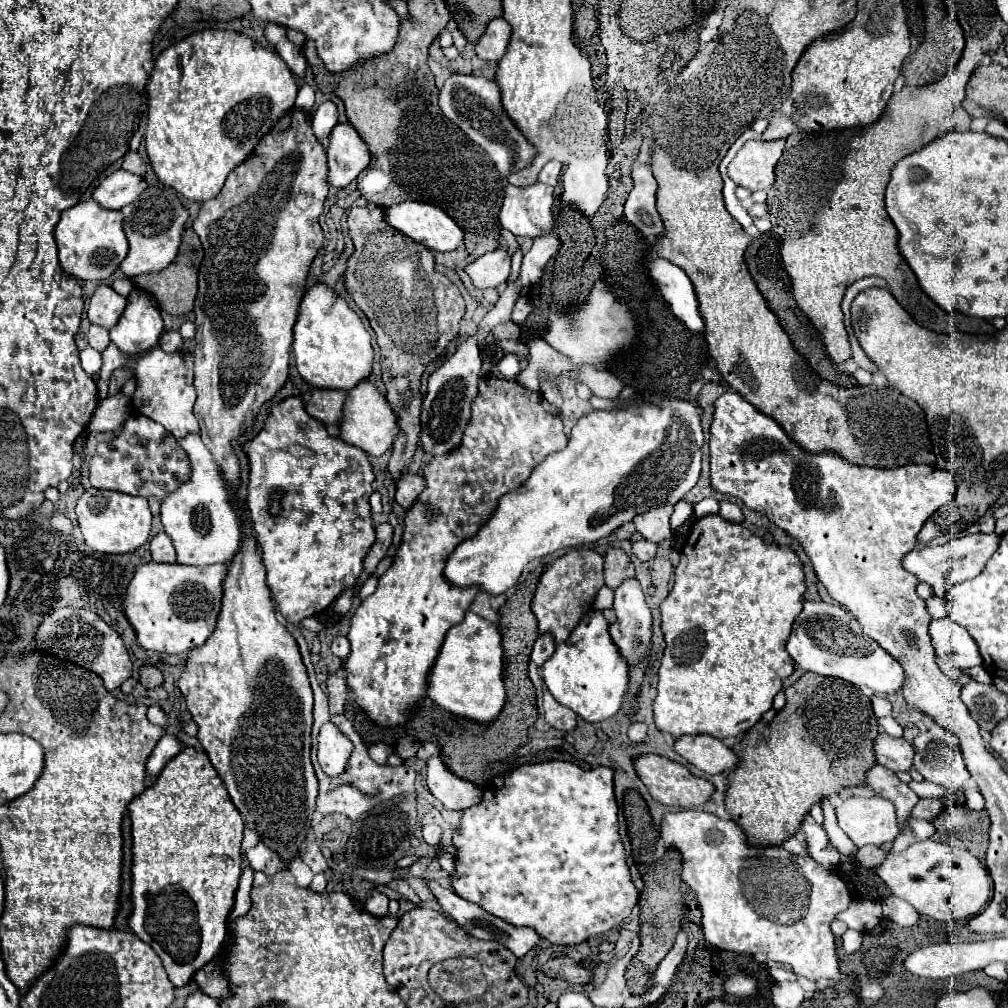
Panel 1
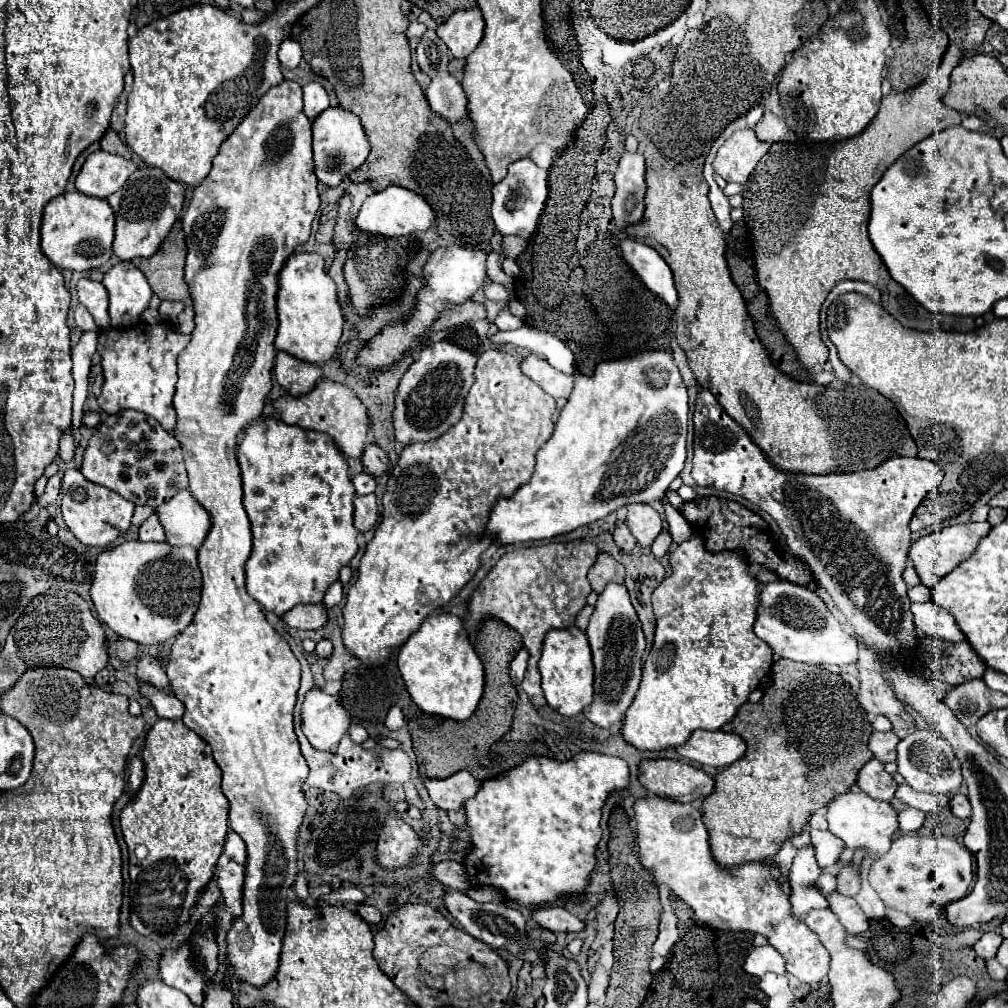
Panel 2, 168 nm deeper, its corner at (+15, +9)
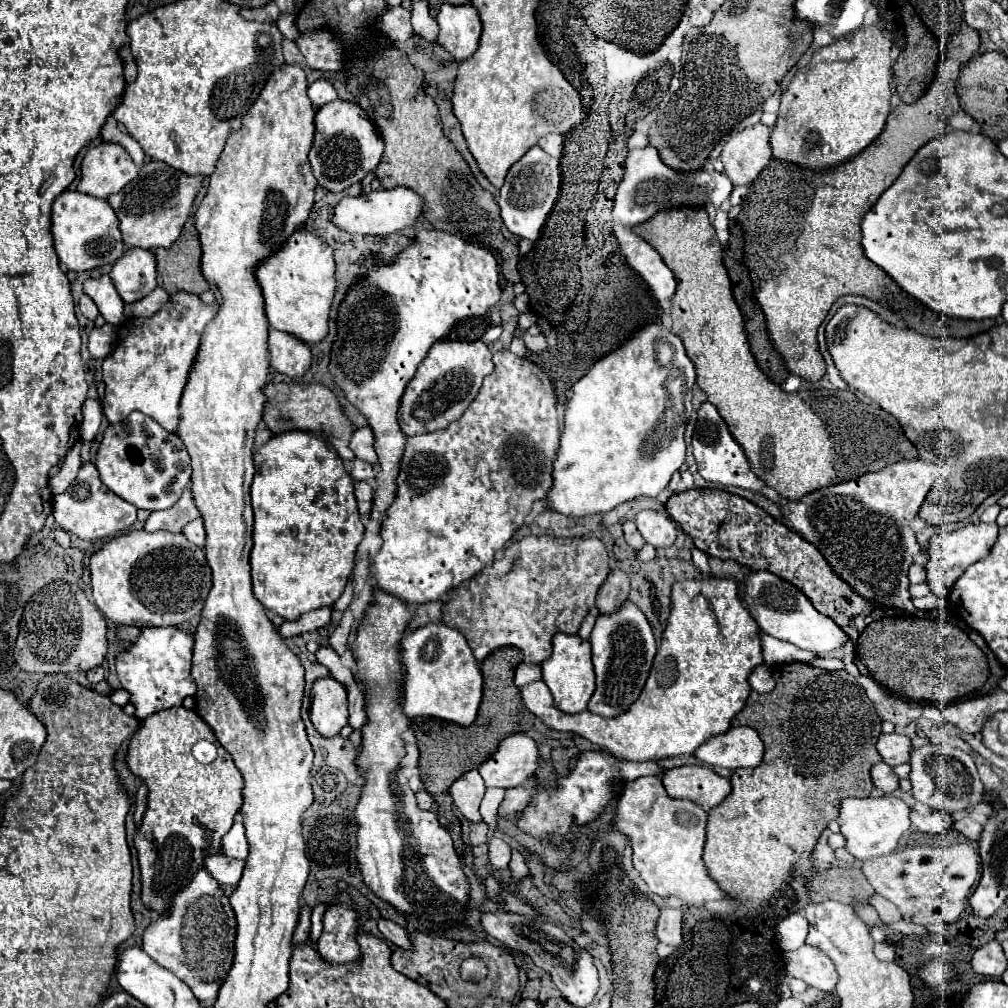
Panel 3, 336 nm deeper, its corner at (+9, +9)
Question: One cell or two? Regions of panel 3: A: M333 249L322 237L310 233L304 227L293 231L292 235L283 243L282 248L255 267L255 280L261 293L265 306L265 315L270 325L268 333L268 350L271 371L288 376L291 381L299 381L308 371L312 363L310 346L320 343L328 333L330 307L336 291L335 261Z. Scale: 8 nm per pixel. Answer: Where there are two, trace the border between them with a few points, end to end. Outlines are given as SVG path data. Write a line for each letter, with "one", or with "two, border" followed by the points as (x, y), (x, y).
A: two, border (270, 328), (290, 333), (309, 346)

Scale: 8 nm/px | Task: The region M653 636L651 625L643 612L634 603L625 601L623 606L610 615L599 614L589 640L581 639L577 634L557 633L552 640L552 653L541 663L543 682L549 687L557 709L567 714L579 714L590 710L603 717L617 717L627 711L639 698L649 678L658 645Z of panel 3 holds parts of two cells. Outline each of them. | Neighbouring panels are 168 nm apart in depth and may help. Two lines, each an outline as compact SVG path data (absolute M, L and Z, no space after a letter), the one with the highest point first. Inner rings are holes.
M627 600L617 612L598 615L589 641L596 689L589 700L588 710L608 718L622 715L639 698L657 654L658 645L651 625L643 612Z
M557 633L552 640L552 653L540 667L543 682L549 687L557 709L567 714L588 710L589 700L596 689L596 673L589 640L581 639L577 634Z

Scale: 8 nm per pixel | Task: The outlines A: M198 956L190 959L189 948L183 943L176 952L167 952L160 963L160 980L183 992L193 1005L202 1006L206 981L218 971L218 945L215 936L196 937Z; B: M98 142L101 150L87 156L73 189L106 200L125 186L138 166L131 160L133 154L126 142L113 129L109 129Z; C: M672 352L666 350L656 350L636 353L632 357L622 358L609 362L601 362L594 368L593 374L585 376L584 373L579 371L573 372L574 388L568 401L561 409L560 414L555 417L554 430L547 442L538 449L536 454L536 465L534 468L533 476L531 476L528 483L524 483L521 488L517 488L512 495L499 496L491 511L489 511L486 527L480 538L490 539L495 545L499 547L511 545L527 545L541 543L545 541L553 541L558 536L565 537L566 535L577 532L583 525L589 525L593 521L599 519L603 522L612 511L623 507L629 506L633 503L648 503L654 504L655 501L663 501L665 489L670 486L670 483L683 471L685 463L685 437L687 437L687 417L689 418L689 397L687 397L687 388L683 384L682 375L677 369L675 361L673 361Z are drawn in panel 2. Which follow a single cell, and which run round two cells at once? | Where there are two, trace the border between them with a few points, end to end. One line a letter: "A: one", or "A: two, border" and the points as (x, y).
A: one
B: two, border (101, 150), (118, 154), (130, 160)
C: one

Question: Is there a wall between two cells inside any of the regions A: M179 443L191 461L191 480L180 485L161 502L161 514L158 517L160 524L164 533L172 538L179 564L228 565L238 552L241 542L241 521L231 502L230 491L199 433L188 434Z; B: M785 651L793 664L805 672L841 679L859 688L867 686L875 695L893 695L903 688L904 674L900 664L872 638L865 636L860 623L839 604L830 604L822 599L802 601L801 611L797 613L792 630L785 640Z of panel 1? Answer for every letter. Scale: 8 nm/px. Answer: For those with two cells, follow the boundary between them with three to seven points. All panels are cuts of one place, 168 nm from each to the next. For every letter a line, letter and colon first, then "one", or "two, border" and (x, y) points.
A: one
B: one

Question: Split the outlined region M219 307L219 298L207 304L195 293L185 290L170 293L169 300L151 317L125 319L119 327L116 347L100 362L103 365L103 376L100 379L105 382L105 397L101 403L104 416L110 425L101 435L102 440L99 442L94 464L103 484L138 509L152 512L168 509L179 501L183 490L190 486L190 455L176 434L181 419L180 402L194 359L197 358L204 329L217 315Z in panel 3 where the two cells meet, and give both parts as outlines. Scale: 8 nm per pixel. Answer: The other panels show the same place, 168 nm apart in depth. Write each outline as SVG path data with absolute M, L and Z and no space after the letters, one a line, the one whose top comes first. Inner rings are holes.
M177 290L169 294L169 300L151 317L124 320L119 327L116 347L100 362L103 365L100 379L105 382L105 397L101 403L109 424L116 425L132 411L141 411L166 431L176 433L183 390L197 358L204 329L217 315L219 307L219 298L207 304L195 293Z
M132 411L120 423L108 425L101 436L94 462L101 481L138 509L152 512L168 509L190 486L192 467L185 444L176 433L166 431L141 411Z

